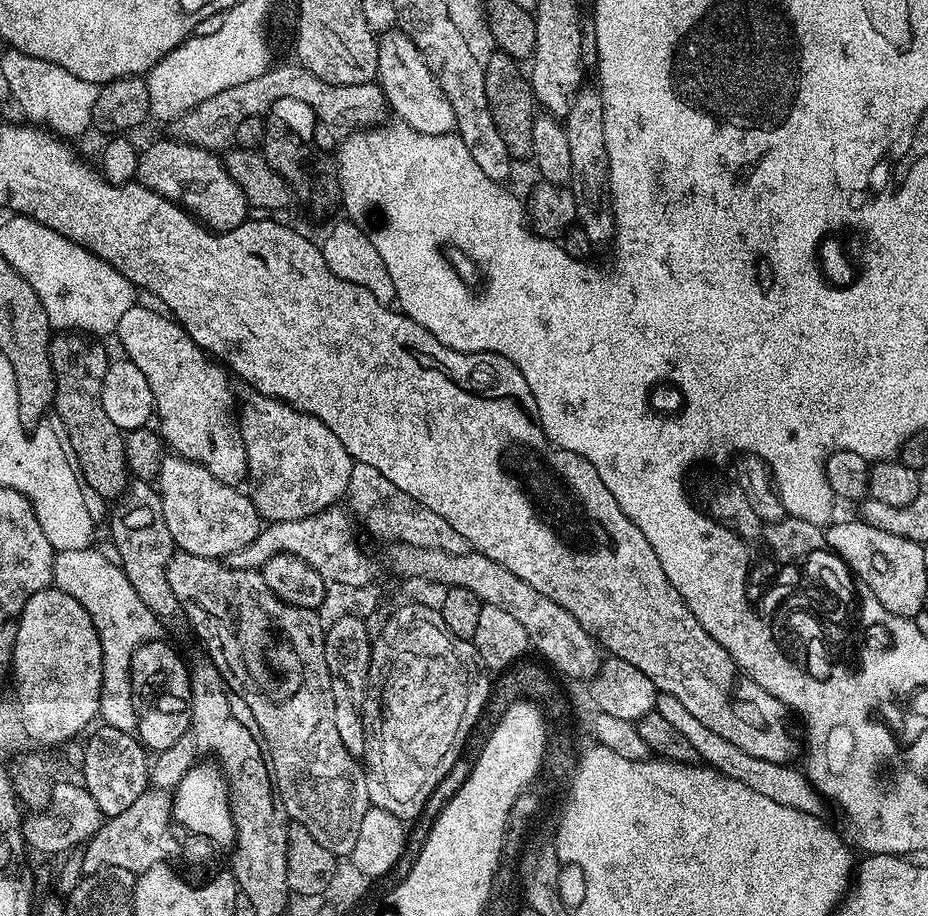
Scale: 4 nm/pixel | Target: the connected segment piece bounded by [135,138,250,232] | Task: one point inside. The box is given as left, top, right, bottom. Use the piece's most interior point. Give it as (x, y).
(197, 177)

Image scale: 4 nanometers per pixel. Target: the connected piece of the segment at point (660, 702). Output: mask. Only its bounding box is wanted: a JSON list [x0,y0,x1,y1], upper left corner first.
[655,695,822,816]

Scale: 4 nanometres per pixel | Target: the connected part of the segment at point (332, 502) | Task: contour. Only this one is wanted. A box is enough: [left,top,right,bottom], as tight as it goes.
[238,390,353,522]

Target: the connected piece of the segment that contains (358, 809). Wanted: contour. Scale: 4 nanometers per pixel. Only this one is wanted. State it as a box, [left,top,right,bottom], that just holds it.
[168,550,369,858]

